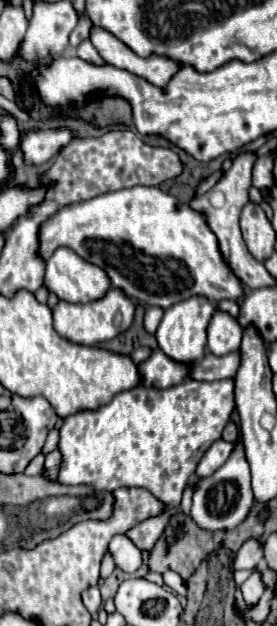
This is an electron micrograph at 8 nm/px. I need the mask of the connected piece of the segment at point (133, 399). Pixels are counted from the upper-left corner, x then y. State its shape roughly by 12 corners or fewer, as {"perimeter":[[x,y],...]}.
{"perimeter":[[232,378],[66,418],[60,484],[150,490],[150,550],[234,408]]}

